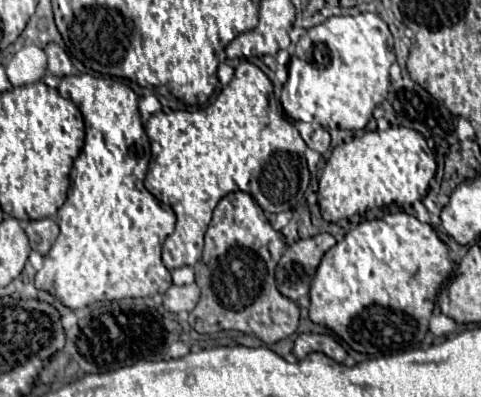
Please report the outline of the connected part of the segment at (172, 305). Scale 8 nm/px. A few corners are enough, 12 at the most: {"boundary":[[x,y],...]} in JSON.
{"boundary":[[172,285],[164,293],[164,307],[172,313],[192,311],[200,287]]}

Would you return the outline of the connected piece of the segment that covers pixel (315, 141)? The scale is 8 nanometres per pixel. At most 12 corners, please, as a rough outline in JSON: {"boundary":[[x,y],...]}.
{"boundary":[[316,127],[309,147],[323,154],[330,148],[330,134]]}

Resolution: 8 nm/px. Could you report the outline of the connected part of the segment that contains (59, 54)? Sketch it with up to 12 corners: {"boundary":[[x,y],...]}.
{"boundary":[[60,45],[46,47],[48,71],[56,77],[71,75],[73,64]]}

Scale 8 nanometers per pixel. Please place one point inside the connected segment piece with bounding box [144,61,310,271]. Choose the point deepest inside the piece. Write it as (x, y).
(243, 142)

